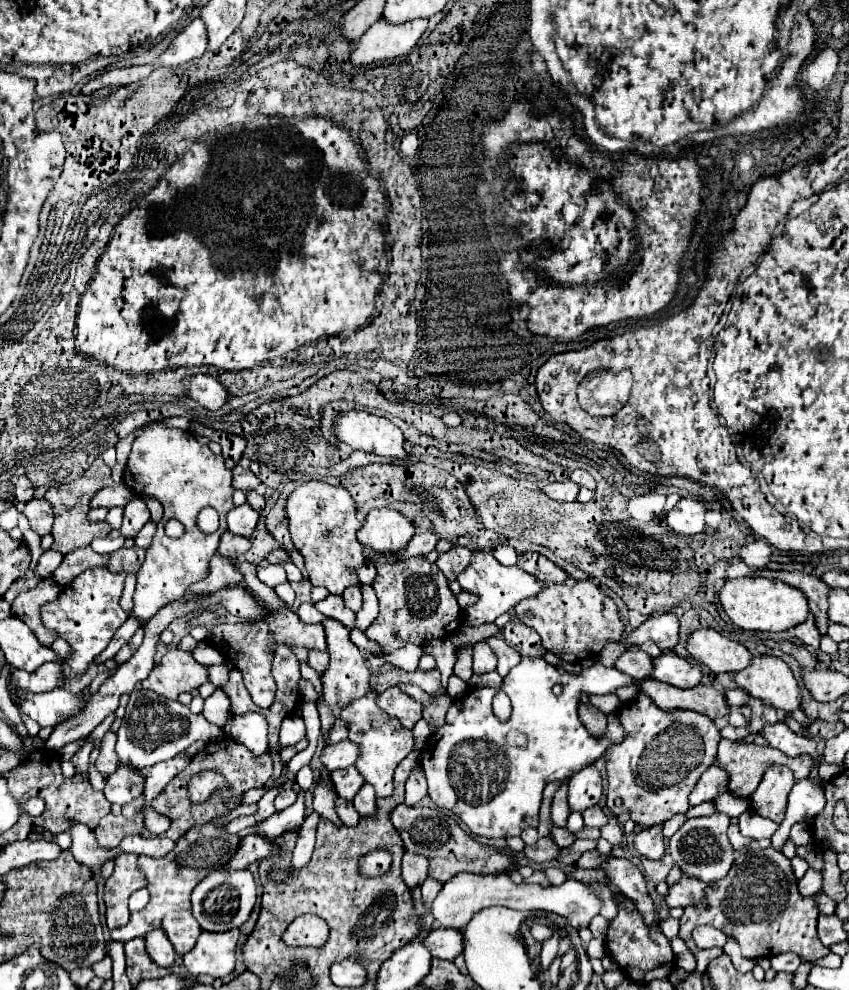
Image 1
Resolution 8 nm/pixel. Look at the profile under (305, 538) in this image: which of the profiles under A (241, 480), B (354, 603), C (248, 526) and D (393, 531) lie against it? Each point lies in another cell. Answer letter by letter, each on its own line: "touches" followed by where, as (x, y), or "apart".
A: apart
B: touches (349, 586)
C: apart
D: touches (356, 536)

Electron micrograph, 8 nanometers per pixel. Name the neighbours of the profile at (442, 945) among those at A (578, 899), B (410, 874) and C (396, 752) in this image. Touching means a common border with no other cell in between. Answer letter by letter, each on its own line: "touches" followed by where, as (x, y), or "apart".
A: touches (448, 927)
B: apart
C: apart

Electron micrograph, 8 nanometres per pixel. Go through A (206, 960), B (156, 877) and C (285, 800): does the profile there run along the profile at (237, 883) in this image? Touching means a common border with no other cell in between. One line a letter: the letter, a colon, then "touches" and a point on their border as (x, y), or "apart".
A: touches (220, 931)
B: touches (199, 883)
C: apart

